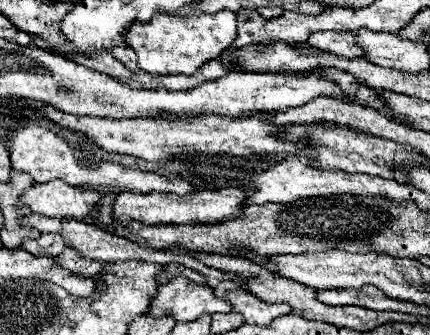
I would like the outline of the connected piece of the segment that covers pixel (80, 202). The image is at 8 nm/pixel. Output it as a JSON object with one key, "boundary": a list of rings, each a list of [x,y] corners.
{"boundary":[[[60,179],[36,183],[24,191],[20,205],[46,217],[84,219],[100,201],[100,191],[66,185]]]}

